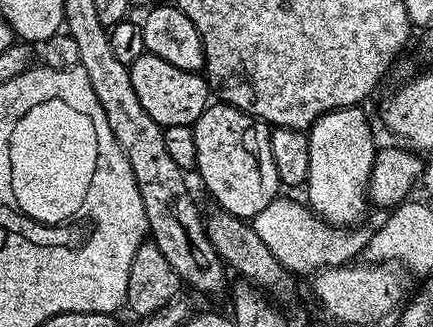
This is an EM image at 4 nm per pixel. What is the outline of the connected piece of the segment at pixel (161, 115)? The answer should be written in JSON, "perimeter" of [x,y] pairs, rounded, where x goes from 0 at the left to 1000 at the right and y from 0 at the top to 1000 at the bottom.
{"perimeter":[[[339,159],[330,171],[321,171],[321,183],[312,183],[312,196],[298,205],[298,229],[303,232],[303,269],[312,269],[312,294],[321,294],[321,318],[330,318],[339,355],[349,355],[349,367],[358,367],[376,391],[383,385],[443,385],[460,367],[473,327],[485,321],[487,266],[462,223],[404,208],[404,196],[386,196],[386,183],[356,165]]]}

